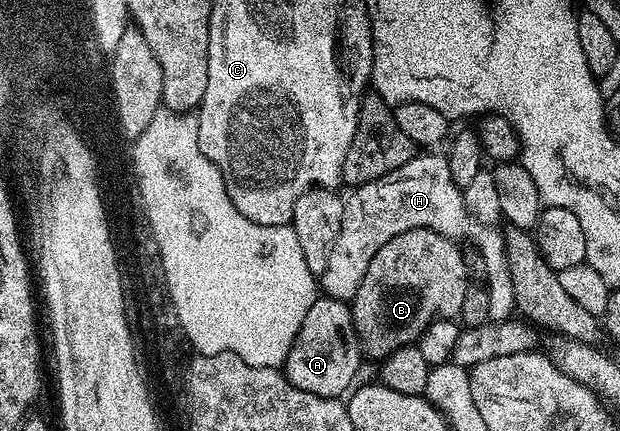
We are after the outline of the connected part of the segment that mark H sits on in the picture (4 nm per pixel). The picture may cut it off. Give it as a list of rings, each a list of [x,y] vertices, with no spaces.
[[[418,152],[408,164],[380,176],[363,186],[353,187],[344,201],[344,220],[340,220],[340,232],[330,249],[328,264],[320,275],[320,290],[325,297],[338,298],[349,303],[356,296],[356,288],[360,288],[360,280],[364,280],[364,272],[368,272],[368,264],[372,264],[372,256],[392,240],[392,236],[400,236],[400,232],[408,232],[412,228],[429,228],[440,232],[440,236],[461,240],[467,247],[478,249],[487,261],[488,276],[485,285],[488,287],[490,301],[490,322],[511,321],[516,310],[516,292],[512,292],[512,272],[508,272],[508,252],[506,251],[506,235],[497,225],[485,226],[480,220],[468,212],[463,189],[453,182],[449,172],[449,160],[446,156],[434,154],[438,152]]]

